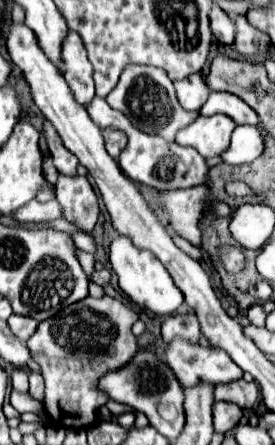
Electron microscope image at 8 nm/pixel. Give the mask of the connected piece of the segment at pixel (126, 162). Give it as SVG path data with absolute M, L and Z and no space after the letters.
M93 98L93 104L87 108L91 120L101 126L105 124L107 128L119 128L125 130L129 144L127 148L121 152L119 156L119 166L123 170L123 174L127 178L131 178L137 184L145 184L151 186L155 190L177 190L177 188L191 188L191 186L199 186L205 182L205 174L207 174L207 164L205 158L199 156L197 150L193 148L185 148L179 146L177 142L167 142L161 136L153 136L153 134L145 134L137 128L133 128L133 124L129 122L127 116L123 116L121 112L113 110L103 98Z

